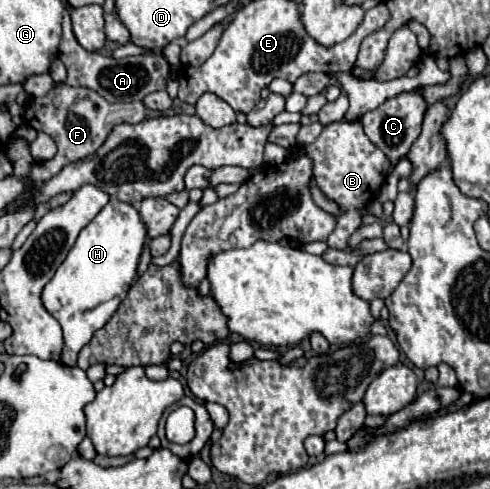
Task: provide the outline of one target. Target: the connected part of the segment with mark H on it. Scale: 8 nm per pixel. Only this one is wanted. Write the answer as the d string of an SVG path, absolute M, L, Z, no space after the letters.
M112 198L98 216L82 228L68 258L42 292L44 308L60 322L64 334L62 362L76 366L76 356L86 346L94 330L102 328L126 298L136 276L138 260L146 242L146 226L132 204Z

